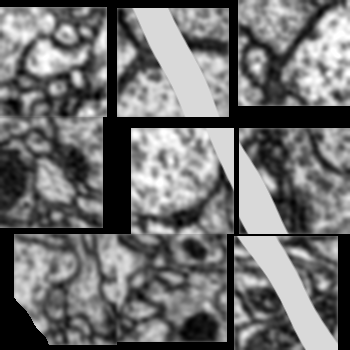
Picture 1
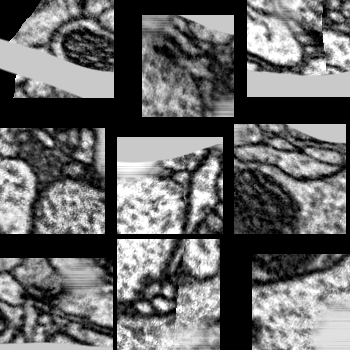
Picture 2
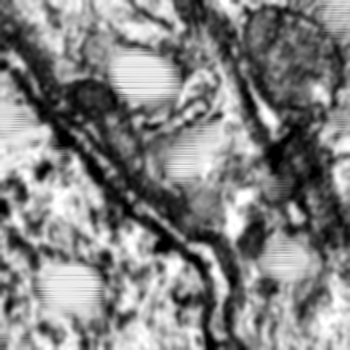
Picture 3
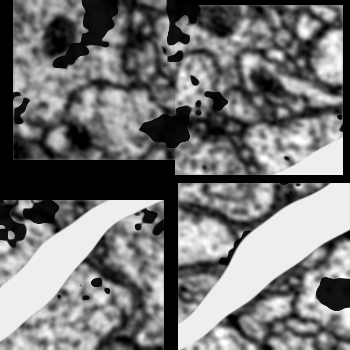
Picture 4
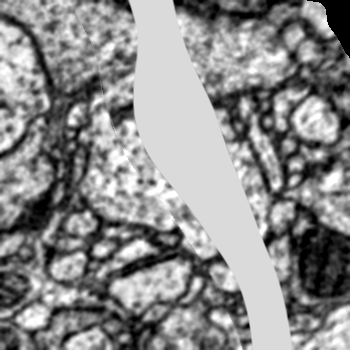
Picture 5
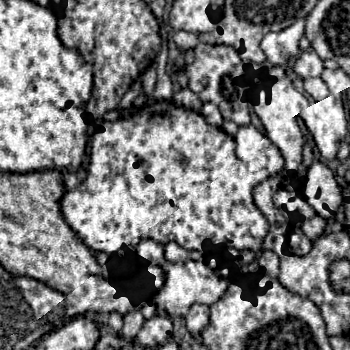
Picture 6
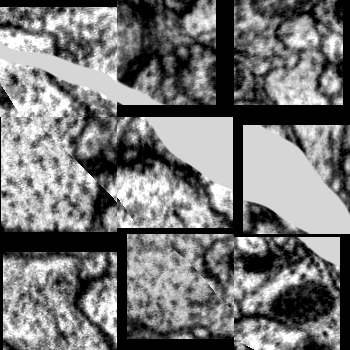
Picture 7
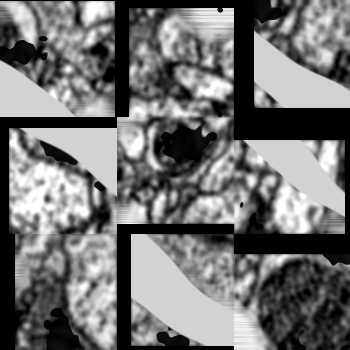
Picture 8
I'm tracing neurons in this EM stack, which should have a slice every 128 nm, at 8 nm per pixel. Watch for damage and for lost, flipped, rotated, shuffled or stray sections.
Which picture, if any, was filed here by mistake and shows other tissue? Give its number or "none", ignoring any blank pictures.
3

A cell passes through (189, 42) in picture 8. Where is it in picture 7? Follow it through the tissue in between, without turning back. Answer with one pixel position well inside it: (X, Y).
(234, 277)

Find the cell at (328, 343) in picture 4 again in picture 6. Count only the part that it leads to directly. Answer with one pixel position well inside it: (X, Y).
(314, 228)

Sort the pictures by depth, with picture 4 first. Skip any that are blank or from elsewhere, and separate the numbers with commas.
4, 6, 7, 1, 5, 2, 8

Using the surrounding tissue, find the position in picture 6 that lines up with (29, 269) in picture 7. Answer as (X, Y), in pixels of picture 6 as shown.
(17, 190)

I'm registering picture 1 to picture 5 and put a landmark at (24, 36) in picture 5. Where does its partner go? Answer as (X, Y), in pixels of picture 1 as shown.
(316, 14)

